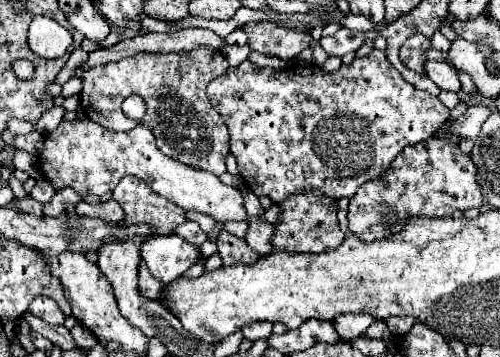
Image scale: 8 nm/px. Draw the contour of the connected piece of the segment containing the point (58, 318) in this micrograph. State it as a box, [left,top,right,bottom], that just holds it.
[29,296,65,324]

